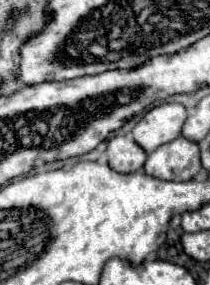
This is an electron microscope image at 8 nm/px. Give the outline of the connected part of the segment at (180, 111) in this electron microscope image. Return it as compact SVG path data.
M161 104L151 108L133 128L135 142L149 154L161 144L175 140L187 120L187 110L181 104Z

